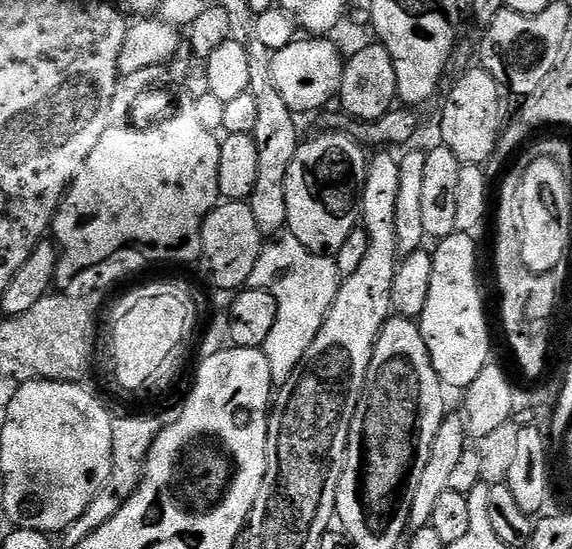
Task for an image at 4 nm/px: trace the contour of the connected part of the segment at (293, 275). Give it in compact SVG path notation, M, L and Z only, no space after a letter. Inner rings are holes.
M289 233L276 240L276 243L267 242L263 246L258 264L250 274L249 286L276 297L276 325L272 333L268 333L264 350L275 384L282 385L286 378L289 380L303 366L310 355L310 347L338 296L340 276L338 264L329 254L318 255L315 251L309 251Z

